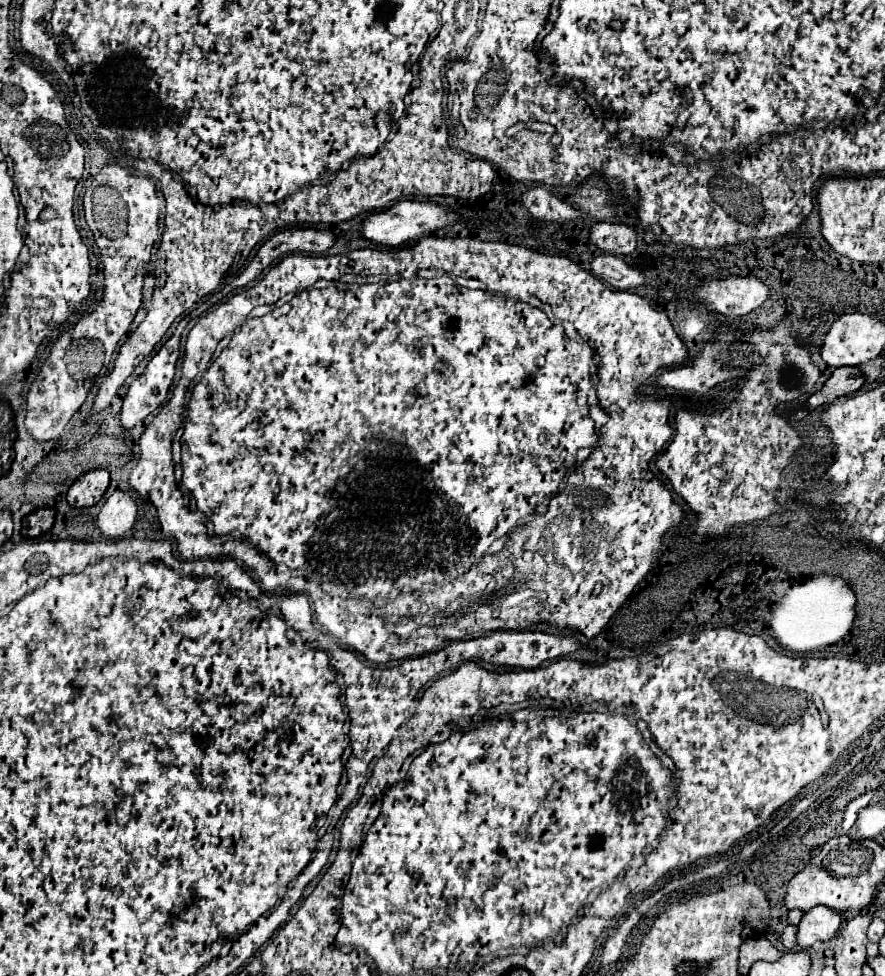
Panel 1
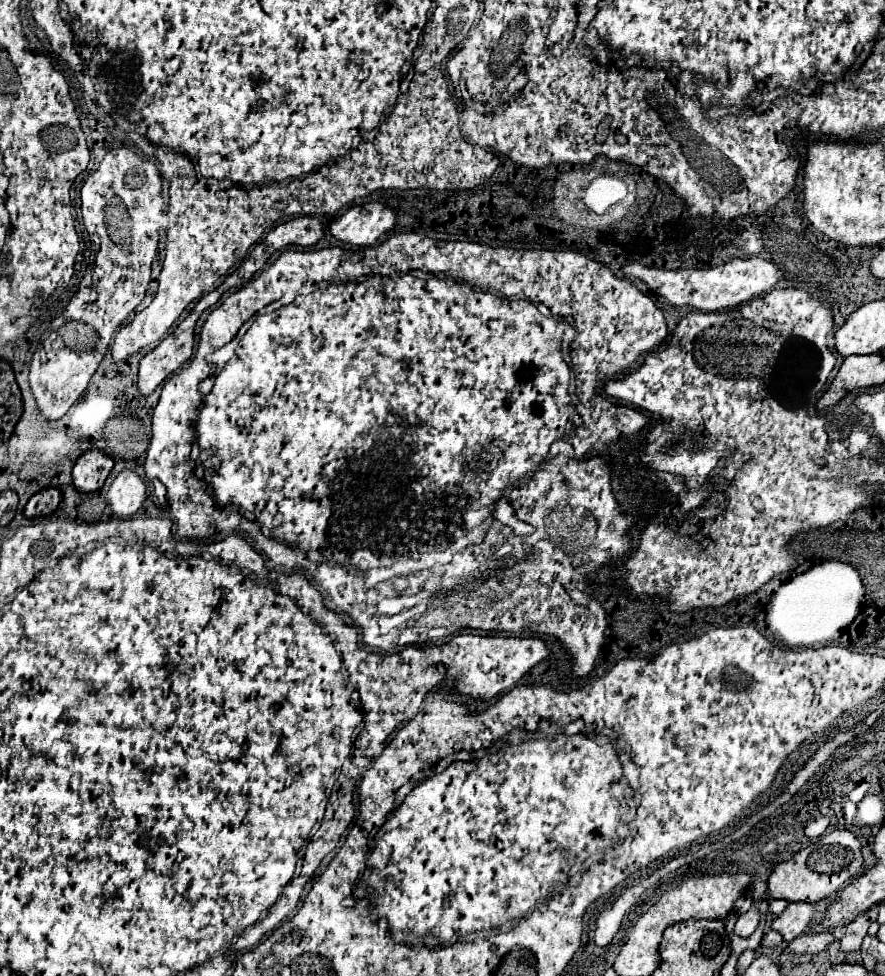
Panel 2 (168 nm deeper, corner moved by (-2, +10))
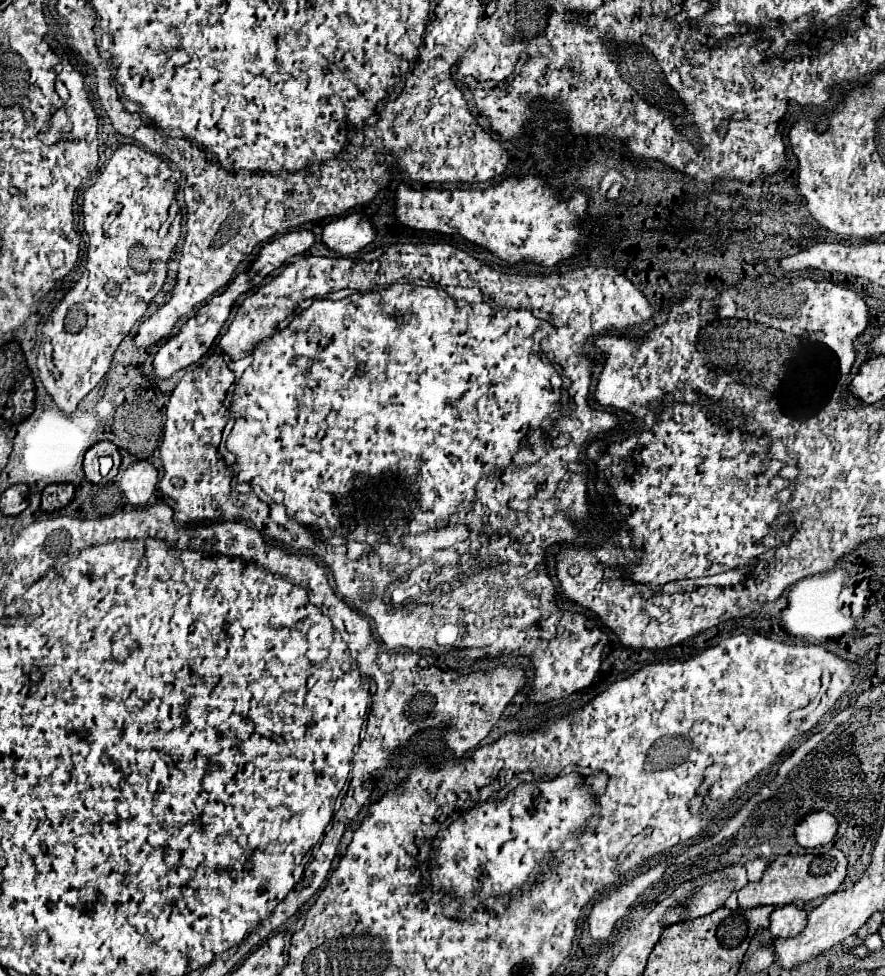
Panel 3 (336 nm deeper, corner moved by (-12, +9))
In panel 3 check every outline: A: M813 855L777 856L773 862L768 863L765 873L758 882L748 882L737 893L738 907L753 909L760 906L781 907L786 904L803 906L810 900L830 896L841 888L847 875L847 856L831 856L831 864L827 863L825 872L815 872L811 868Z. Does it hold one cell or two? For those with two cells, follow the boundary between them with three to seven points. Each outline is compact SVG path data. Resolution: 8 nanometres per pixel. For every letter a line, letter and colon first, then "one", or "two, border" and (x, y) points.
A: one

